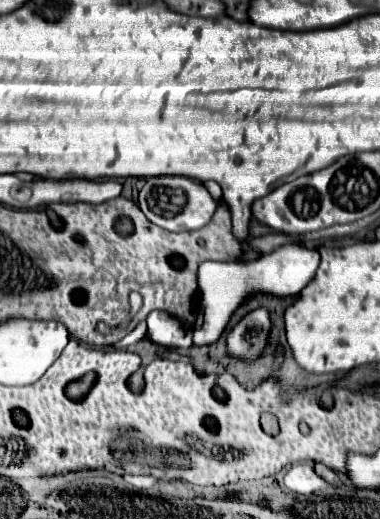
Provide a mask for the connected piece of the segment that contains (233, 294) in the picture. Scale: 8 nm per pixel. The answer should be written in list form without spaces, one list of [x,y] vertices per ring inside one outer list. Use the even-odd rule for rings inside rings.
[[[286,243],[274,249],[272,253],[247,263],[205,261],[197,273],[200,315],[194,327],[194,343],[196,345],[214,343],[224,331],[226,323],[230,321],[234,309],[252,293],[258,291],[288,293],[288,295],[300,293],[302,287],[306,287],[308,281],[314,277],[318,265],[320,265],[320,253],[300,243]]]

